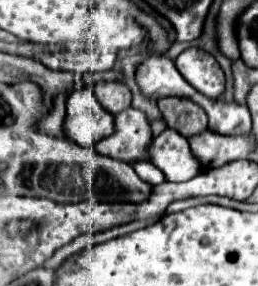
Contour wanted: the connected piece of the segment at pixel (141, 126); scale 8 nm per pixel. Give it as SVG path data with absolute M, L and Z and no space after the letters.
M129 107L115 115L115 133L111 137L101 139L95 145L95 151L99 155L107 155L133 165L137 161L149 159L147 151L151 141L153 133L149 119L143 111Z

